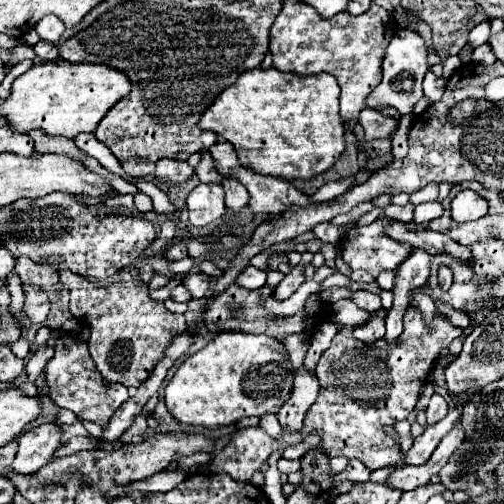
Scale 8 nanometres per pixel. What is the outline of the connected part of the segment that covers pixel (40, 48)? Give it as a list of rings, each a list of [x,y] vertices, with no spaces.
[[[39,41],[33,49],[35,49],[37,57],[39,57],[39,59],[43,59],[43,61],[57,61],[57,57],[59,57],[57,47],[53,47],[53,45],[51,45],[51,43],[47,43],[47,41]]]

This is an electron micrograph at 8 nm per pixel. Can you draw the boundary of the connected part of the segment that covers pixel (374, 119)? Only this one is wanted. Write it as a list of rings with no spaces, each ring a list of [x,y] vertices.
[[[365,107],[361,111],[359,123],[365,131],[367,141],[391,137],[391,133],[397,129],[397,119],[395,117],[387,117],[381,111],[375,111],[375,109],[369,109],[369,107]]]

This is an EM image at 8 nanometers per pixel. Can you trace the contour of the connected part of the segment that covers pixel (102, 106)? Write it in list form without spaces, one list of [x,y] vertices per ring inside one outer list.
[[[43,63],[31,67],[17,77],[11,87],[11,95],[1,105],[1,115],[11,123],[15,131],[29,133],[31,129],[43,129],[49,135],[63,135],[73,139],[77,133],[93,133],[103,115],[125,95],[131,93],[131,79],[123,71],[115,71],[99,63]]]

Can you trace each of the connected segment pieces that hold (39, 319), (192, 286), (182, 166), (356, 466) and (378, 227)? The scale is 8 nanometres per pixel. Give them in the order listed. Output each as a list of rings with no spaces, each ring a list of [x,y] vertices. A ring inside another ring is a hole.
[[[24,285],[25,305],[23,307],[25,314],[33,323],[42,323],[47,319],[50,311],[50,303],[47,293],[43,289],[37,289],[37,286]]]
[[[187,273],[185,275],[185,287],[193,297],[205,297],[209,291],[209,277],[205,273]]]
[[[159,159],[155,165],[155,179],[163,185],[177,185],[185,183],[193,175],[193,167],[175,159]]]
[[[349,459],[347,469],[335,475],[333,489],[339,487],[341,483],[345,483],[345,481],[351,481],[351,483],[353,481],[369,481],[369,475],[371,475],[371,469],[365,463],[361,463],[359,459]]]
[[[377,219],[367,227],[353,227],[341,241],[341,257],[355,271],[363,269],[377,277],[383,269],[395,271],[411,253],[409,243],[397,243],[383,235],[383,221]]]

